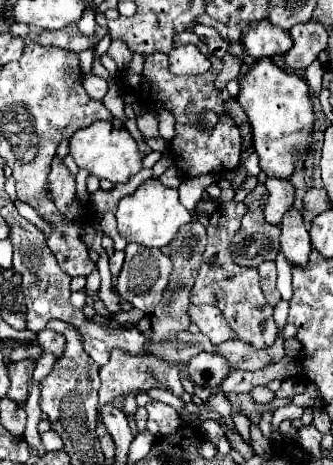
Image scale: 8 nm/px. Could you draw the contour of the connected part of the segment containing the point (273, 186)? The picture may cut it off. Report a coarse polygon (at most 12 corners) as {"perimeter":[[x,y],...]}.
{"perimeter":[[266,178],[270,192],[264,216],[280,224],[294,204],[294,186],[282,178]]}

